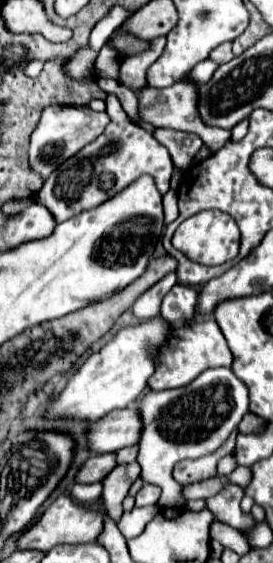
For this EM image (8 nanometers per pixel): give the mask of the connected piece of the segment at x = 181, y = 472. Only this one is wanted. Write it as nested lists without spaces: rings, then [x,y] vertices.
[[[236,432],[230,434],[230,438],[226,440],[226,444],[222,444],[216,452],[196,458],[196,460],[182,460],[174,466],[174,480],[180,484],[192,484],[210,476],[216,476],[216,464],[220,458],[224,458],[226,454],[230,454],[234,450],[234,442],[236,442]]]

